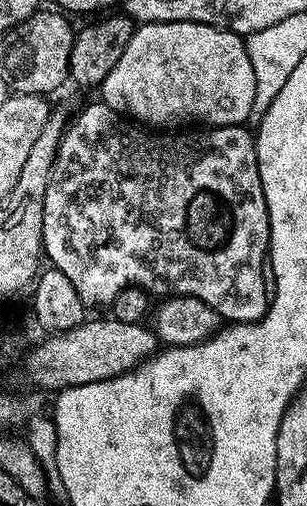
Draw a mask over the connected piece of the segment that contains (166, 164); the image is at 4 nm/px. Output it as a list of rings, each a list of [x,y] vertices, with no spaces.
[[[96,100],[90,104],[86,110],[81,110],[77,114],[77,119],[68,123],[65,135],[61,138],[61,147],[57,153],[57,159],[53,165],[51,172],[51,180],[47,184],[47,196],[43,200],[43,232],[41,233],[41,244],[43,247],[43,254],[46,259],[51,261],[52,269],[63,272],[63,276],[67,276],[67,280],[71,280],[71,284],[75,284],[75,292],[79,292],[79,296],[83,300],[86,308],[93,308],[93,306],[108,307],[115,300],[115,296],[119,296],[119,292],[123,292],[123,288],[128,286],[137,286],[139,289],[145,291],[150,296],[172,296],[174,294],[186,294],[187,296],[195,296],[199,300],[203,300],[203,304],[207,304],[216,314],[220,314],[222,319],[229,324],[256,324],[266,317],[267,311],[271,306],[271,299],[264,291],[264,268],[267,265],[265,253],[269,250],[269,233],[271,227],[269,224],[269,214],[267,200],[263,192],[263,184],[259,176],[259,168],[257,167],[257,143],[254,135],[245,131],[244,125],[239,126],[214,126],[212,128],[193,128],[190,134],[169,134],[165,139],[157,138],[149,146],[149,138],[144,134],[146,131],[140,125],[134,124],[128,117],[117,113],[114,107],[106,104],[104,101]]]

